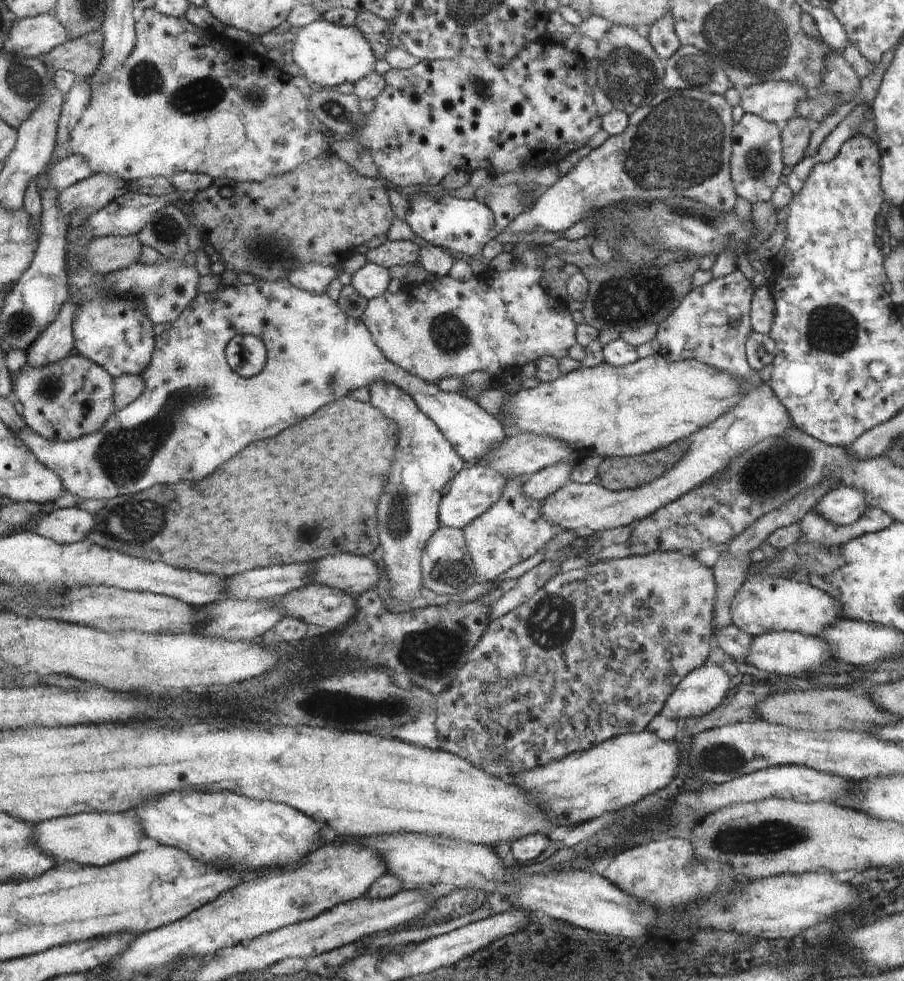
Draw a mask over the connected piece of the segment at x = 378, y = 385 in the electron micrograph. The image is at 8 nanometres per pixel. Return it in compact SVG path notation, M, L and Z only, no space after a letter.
M375 380L370 385L370 403L398 424L402 424L402 452L398 452L398 468L390 472L390 488L379 502L379 532L391 580L392 596L403 603L412 603L423 590L421 556L428 539L440 526L442 488L467 466L454 450L449 439L430 417L418 408L406 391L390 381Z

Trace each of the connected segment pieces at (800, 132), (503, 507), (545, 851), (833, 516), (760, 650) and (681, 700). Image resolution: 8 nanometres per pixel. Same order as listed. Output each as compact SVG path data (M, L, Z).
M797 116L785 124L781 135L785 166L794 167L805 157L804 151L808 146L811 133L808 121L804 117Z
M516 479L507 480L509 484L505 488L505 492L492 507L484 514L478 516L468 526L462 529L468 552L470 553L472 562L475 566L476 578L479 584L491 585L492 582L498 580L502 572L506 572L515 564L530 558L536 552L544 550L545 544L555 535L556 528L541 515L541 506L543 501L532 500L526 497L521 491L521 486L524 484Z
M543 832L523 836L516 843L511 844L511 851L517 864L528 862L528 860L544 860L562 848L562 841L553 841Z
M842 485L830 488L812 507L814 514L841 527L856 523L870 509L869 497L863 491Z
M798 631L765 632L753 637L745 654L744 663L758 670L776 672L784 676L800 674L800 672L811 674L824 660L832 658L829 650L829 644L818 638L818 635L810 636Z
M712 662L702 665L685 676L660 714L676 720L704 716L724 700L730 682L730 675L721 666Z

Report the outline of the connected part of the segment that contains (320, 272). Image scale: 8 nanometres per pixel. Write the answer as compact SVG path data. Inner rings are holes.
M320 263L303 264L298 268L284 272L286 278L299 289L322 294L326 293L326 288L330 282L337 278L338 272L333 265L323 265Z

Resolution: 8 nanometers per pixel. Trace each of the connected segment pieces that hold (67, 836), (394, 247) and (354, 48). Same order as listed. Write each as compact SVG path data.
M89 812L55 818L35 826L35 840L45 852L60 862L103 867L137 855L146 836L141 818L122 813Z
M384 241L375 249L363 251L368 262L382 265L384 268L404 264L419 263L419 246L412 241Z
M323 18L311 22L294 34L289 49L301 74L304 78L312 79L314 87L318 88L334 88L342 82L356 83L370 75L374 70L374 62L377 62L370 43L358 28L354 25L339 26Z

